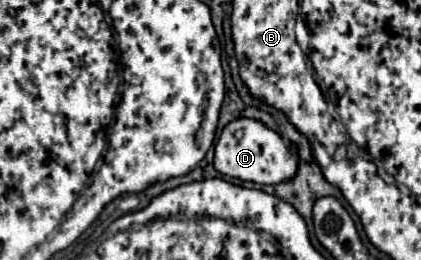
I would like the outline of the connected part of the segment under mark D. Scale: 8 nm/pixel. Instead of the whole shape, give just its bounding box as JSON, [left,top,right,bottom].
[214,117,298,185]

